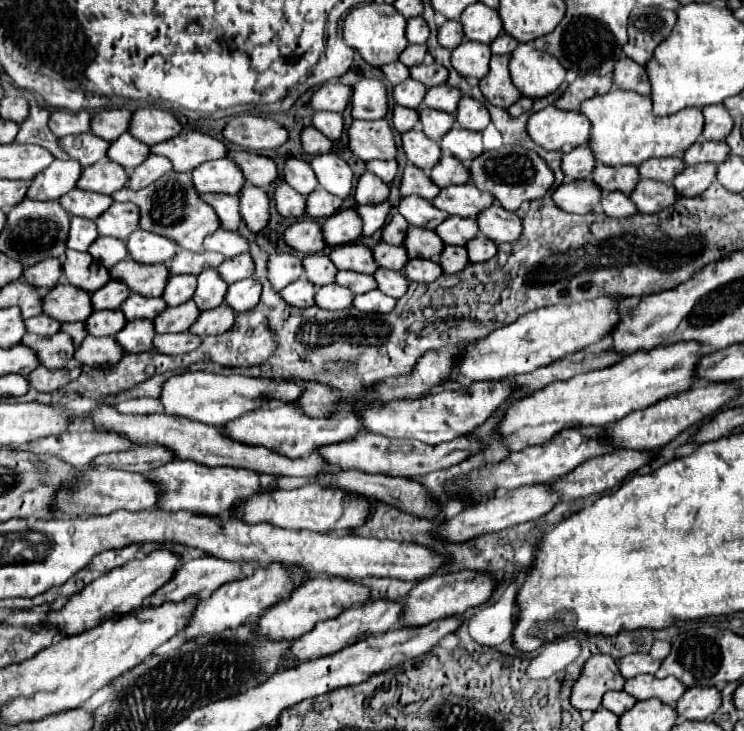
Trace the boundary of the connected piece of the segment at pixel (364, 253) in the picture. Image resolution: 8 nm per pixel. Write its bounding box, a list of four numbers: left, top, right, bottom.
[328,243,378,275]

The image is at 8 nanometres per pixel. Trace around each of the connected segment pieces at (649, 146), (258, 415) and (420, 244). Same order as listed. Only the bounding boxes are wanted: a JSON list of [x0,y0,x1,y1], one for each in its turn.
[[578,91,704,167],[224,403,364,459],[404,227,444,259]]

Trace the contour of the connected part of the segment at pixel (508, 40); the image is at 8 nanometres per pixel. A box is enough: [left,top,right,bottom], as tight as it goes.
[490,33,518,55]

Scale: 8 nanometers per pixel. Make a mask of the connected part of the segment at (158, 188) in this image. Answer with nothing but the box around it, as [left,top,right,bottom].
[112,171,220,251]

